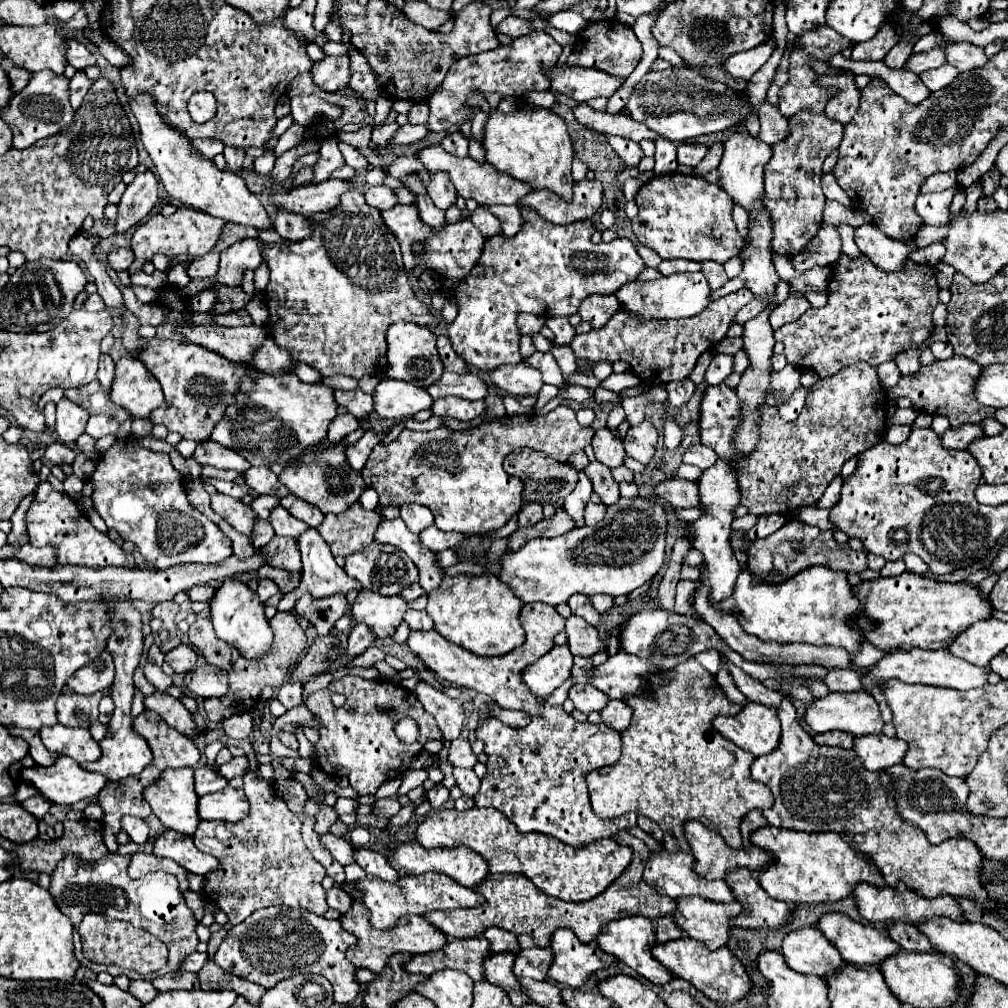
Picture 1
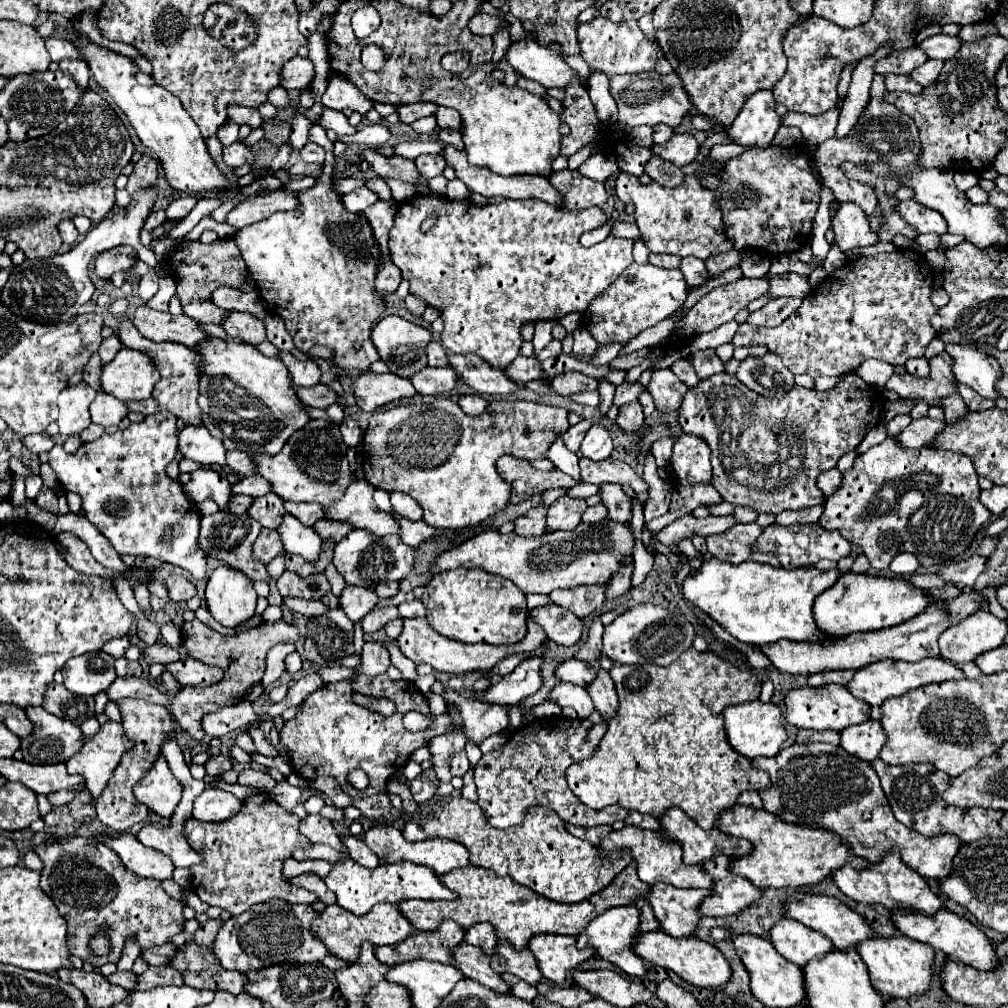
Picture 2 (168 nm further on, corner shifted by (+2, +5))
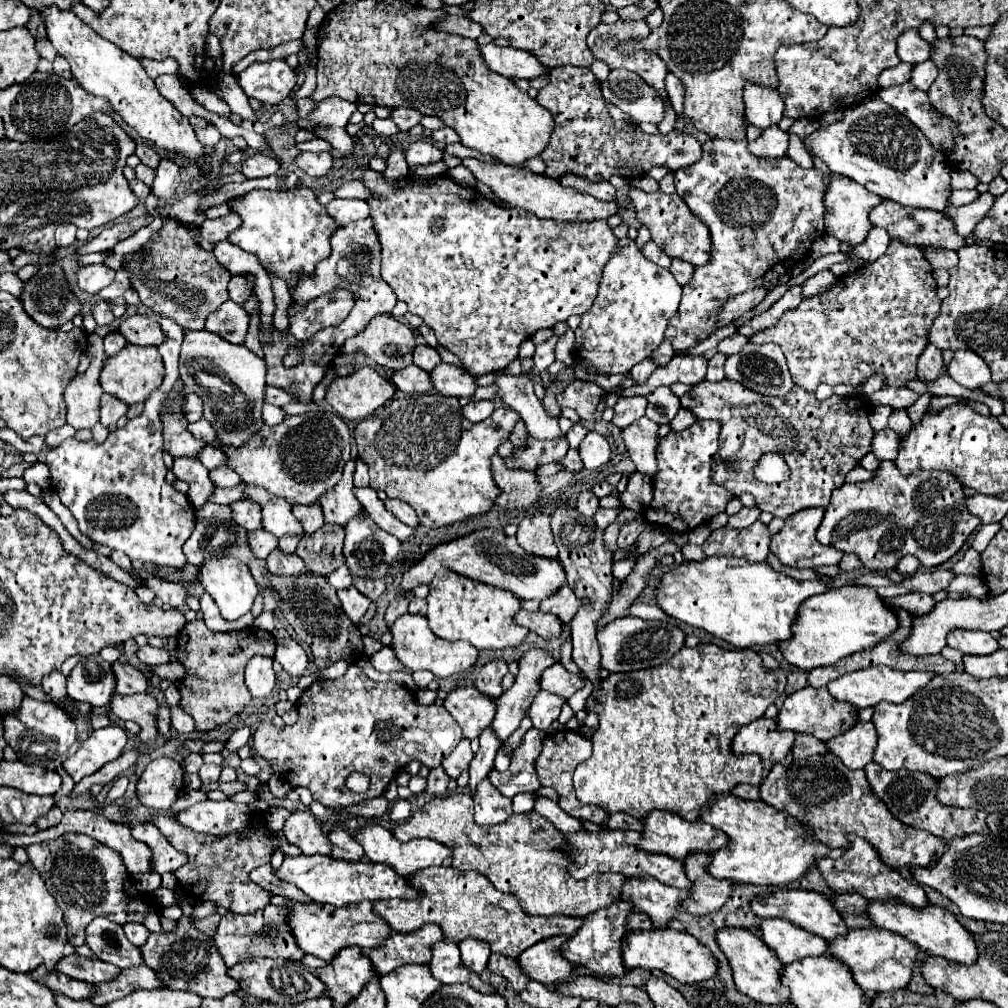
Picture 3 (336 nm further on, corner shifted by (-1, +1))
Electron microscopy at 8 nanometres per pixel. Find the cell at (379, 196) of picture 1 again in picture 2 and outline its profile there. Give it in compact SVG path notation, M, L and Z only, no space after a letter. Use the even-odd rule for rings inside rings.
M355 188L353 192L341 196L341 202L347 212L363 212L367 206L377 202L377 194L367 188Z

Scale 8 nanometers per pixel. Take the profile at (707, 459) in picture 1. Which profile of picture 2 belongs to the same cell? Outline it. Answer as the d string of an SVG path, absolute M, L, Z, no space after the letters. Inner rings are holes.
M681 434L673 446L671 468L679 486L709 484L711 482L711 450L703 438Z

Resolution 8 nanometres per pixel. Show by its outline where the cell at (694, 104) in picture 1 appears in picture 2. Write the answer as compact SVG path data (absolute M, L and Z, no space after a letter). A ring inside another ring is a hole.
M657 72L611 76L609 90L617 102L619 122L627 126L667 124L667 126L677 128L683 122L683 118L689 118L689 110L693 108L693 104L689 102L689 96L685 94L685 88L681 86L681 78L675 72L667 76L657 74Z

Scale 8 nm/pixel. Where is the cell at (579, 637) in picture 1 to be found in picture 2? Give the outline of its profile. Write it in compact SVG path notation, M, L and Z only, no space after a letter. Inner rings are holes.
M539 606L529 610L529 616L545 630L547 638L555 644L573 646L581 638L583 622L575 614L569 614L569 610L561 610L561 606Z

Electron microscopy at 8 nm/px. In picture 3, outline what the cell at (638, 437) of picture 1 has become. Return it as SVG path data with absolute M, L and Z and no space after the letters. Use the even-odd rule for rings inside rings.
M632 396L632 398L620 398L618 404L614 406L614 424L618 428L628 428L634 424L638 418L644 416L646 410L646 398L644 396Z

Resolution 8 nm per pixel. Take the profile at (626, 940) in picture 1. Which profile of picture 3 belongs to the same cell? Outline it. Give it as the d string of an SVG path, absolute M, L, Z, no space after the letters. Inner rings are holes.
M616 900L608 908L602 908L602 910L588 914L584 926L580 926L580 930L572 938L566 940L566 946L562 946L564 958L570 960L572 964L580 964L580 966L590 968L598 976L622 978L628 972L628 968L622 962L620 946L626 936L626 924L628 924L630 914L632 914L632 904L624 902L624 900Z

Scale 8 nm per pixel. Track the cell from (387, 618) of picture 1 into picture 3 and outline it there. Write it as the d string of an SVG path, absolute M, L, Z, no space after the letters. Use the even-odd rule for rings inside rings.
M350 586L350 588L344 588L344 590L338 590L338 600L346 612L346 616L358 624L362 620L362 616L366 614L368 606L370 606L370 600L364 598L364 594L360 594L360 590L356 590L356 586Z

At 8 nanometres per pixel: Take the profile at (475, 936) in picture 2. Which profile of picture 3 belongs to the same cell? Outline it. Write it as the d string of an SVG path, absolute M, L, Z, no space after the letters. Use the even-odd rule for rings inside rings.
M468 938L464 942L458 944L460 954L462 954L462 962L476 974L484 972L488 966L488 958L490 958L490 946L486 942L478 942L478 938Z

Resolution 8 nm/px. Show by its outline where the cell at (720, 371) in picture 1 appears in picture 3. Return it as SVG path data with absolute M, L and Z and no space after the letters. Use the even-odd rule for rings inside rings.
M674 356L668 364L656 366L650 380L640 386L640 394L646 396L658 386L670 386L674 382L684 382L690 386L700 384L708 370L708 358L704 356Z

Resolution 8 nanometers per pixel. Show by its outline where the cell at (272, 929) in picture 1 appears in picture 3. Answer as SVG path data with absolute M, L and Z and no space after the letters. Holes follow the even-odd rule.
M266 906L254 914L234 914L228 912L214 934L214 944L224 958L224 964L228 968L236 966L238 962L244 962L246 958L282 958L300 962L306 954L296 946L296 938L292 938L292 928L288 926L288 908L280 906Z

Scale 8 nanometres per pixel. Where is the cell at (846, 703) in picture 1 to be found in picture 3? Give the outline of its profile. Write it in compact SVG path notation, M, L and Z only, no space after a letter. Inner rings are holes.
M806 686L802 690L796 690L790 694L780 712L778 712L778 726L780 730L792 730L792 732L810 732L820 740L830 740L834 736L840 736L842 732L850 730L858 722L858 710L856 706L848 706L846 702L836 702L832 694L828 694L828 688L812 688Z

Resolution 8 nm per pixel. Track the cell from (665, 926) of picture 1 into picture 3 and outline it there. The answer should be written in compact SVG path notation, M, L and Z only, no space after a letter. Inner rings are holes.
M634 912L628 918L628 928L630 930L650 930L652 928L652 920L644 912Z

